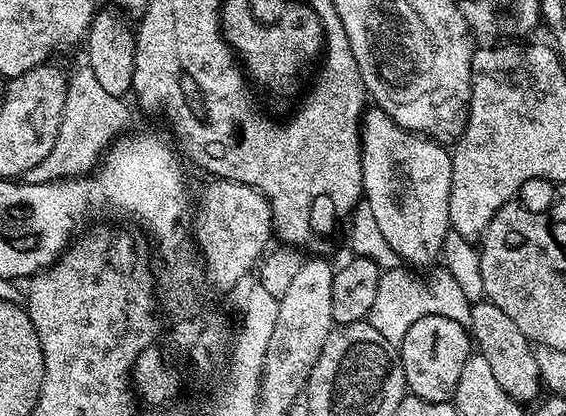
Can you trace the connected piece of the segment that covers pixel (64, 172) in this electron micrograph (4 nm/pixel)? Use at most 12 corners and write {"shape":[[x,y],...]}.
{"shape":[[89,64],[67,78],[53,149],[22,176],[87,174],[129,128],[126,102]]}

